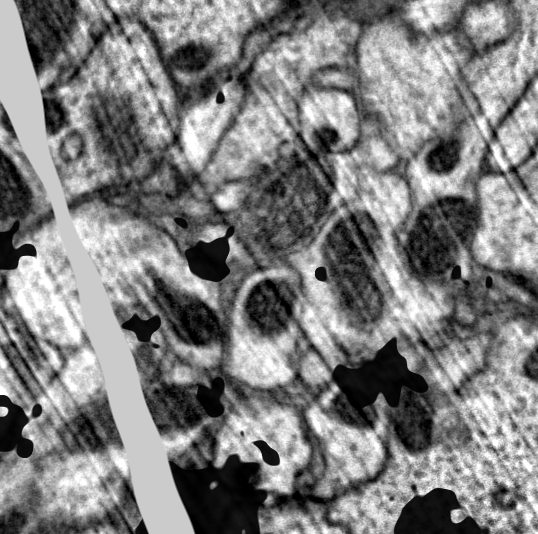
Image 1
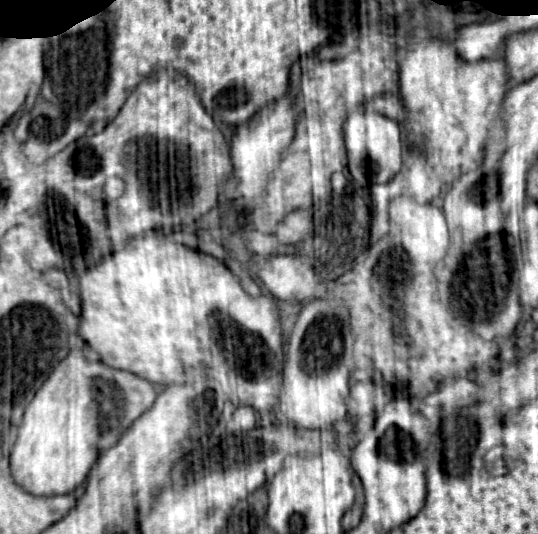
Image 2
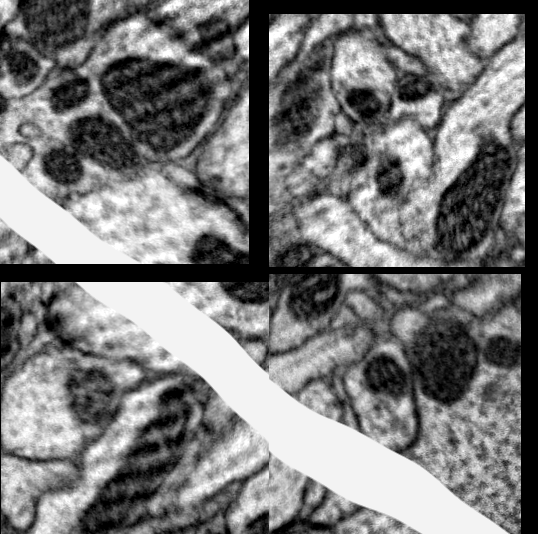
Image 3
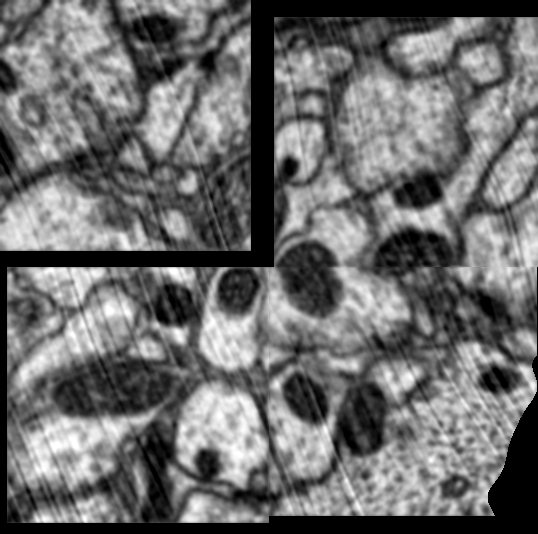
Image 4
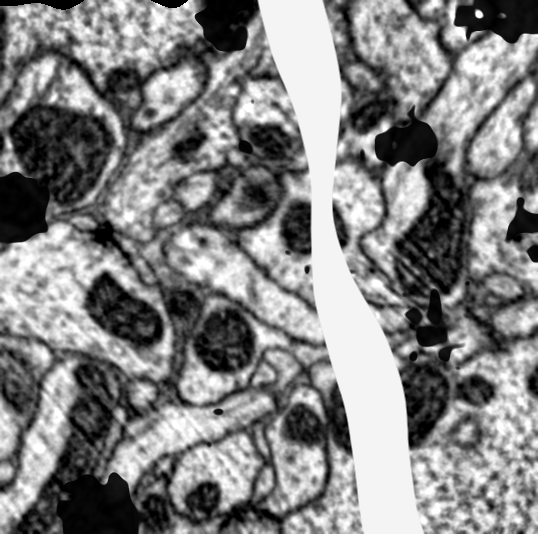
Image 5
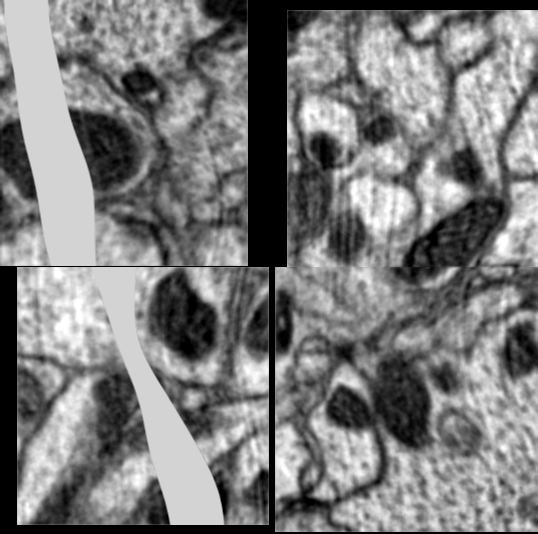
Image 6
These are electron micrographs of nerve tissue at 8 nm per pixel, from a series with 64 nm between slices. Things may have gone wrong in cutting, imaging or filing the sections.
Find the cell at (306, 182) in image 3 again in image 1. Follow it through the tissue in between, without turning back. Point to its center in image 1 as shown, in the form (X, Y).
(184, 204)

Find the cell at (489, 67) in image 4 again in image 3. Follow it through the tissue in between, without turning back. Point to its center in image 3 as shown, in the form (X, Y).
(497, 21)

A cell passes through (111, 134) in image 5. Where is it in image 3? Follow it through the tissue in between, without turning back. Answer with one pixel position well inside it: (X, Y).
(141, 100)

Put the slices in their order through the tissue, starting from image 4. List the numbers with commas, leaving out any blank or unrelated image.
4, 1, 2, 6, 5, 3

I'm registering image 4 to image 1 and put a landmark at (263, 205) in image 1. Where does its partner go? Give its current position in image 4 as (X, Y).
(214, 197)

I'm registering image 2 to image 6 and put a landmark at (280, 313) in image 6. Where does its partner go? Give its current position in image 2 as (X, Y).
(335, 334)

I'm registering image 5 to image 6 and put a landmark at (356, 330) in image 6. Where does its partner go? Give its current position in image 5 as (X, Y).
(318, 348)

